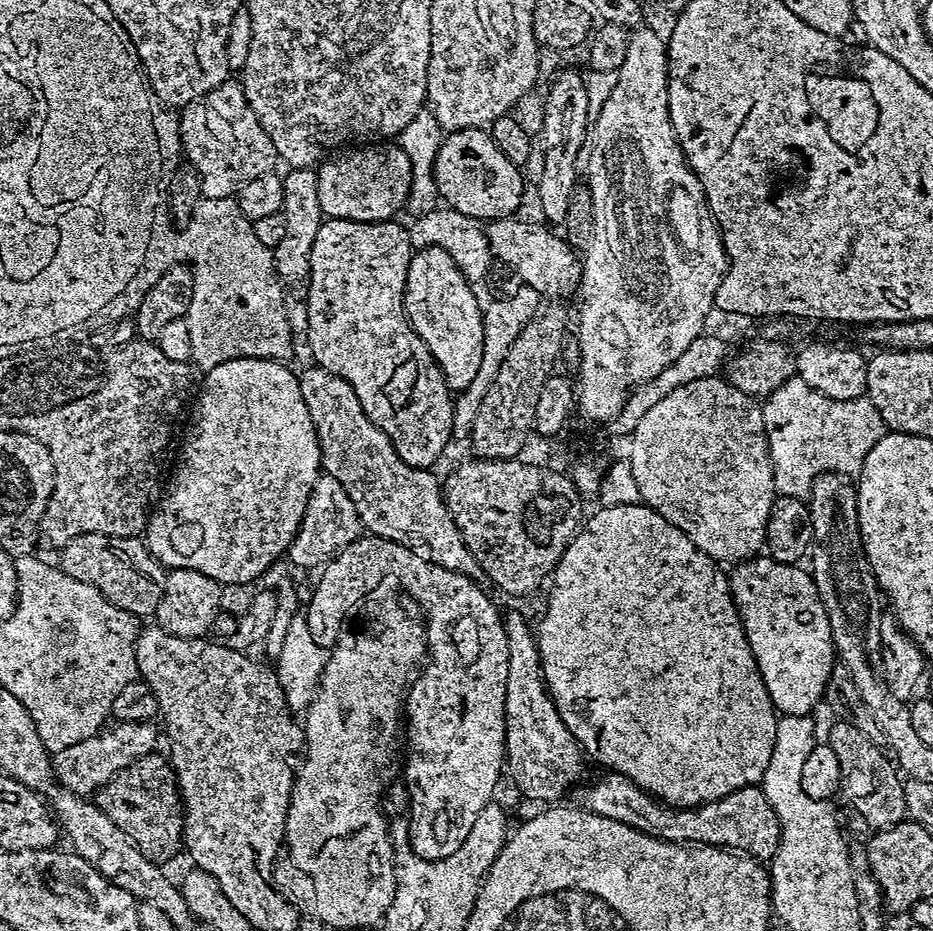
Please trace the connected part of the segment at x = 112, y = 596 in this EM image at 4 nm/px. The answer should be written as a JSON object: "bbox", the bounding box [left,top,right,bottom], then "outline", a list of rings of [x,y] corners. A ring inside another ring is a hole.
{"bbox":[78,533,166,618],"outline":[[[96,533],[96,546],[84,550],[88,558],[78,558],[78,566],[84,568],[84,582],[94,586],[104,595],[105,601],[123,611],[131,612],[137,618],[151,617],[164,595],[166,569],[157,562],[143,539],[137,537],[102,538]],[[86,570],[90,572],[86,576]]]}

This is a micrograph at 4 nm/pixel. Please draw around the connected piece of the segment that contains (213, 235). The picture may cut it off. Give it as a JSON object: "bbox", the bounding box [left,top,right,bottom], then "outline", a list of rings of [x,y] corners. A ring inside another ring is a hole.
{"bbox":[187,198,292,370],"outline":[[[207,198],[201,199],[195,210],[192,212],[192,218],[189,223],[192,226],[192,256],[196,256],[196,263],[191,267],[192,277],[194,278],[194,286],[192,287],[192,301],[190,302],[190,310],[188,311],[187,319],[190,321],[192,329],[192,360],[197,364],[200,363],[204,370],[218,366],[227,360],[234,360],[239,356],[257,356],[263,360],[279,360],[283,361],[284,356],[288,356],[292,352],[292,324],[288,321],[288,308],[284,305],[284,289],[279,274],[275,268],[275,258],[273,249],[263,244],[256,237],[253,221],[248,220],[240,209],[239,203],[232,198],[218,198],[210,200]]]}

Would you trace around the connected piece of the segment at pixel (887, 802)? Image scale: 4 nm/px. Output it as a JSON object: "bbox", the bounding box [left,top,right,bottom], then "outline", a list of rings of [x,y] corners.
{"bbox":[826,722,908,830],"outline":[[[836,722],[829,730],[826,742],[838,754],[838,766],[842,766],[840,792],[852,803],[852,808],[872,827],[872,830],[890,828],[908,816],[904,797],[905,781],[887,755],[883,756],[881,745],[875,744],[858,726],[847,722]]]}

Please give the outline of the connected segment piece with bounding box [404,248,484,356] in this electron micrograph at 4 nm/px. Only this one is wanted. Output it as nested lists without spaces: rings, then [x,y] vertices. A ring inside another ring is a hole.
[[[421,248],[413,251],[404,287],[404,314],[412,329],[426,342],[430,354],[436,353],[436,328],[452,324],[452,320],[484,320],[482,301],[476,297],[473,285],[458,270],[454,258],[441,248]]]

